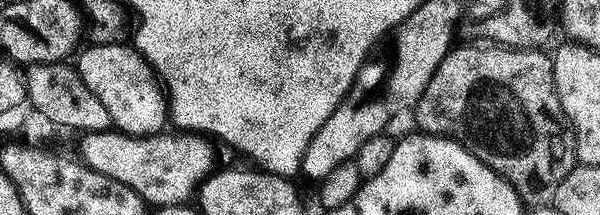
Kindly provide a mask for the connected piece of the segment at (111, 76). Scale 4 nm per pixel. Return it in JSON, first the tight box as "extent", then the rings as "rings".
{"extent":[76,44,168,136],"rings":[[[90,44],[87,47],[77,55],[76,69],[96,100],[108,108],[111,123],[123,134],[143,136],[159,133],[165,127],[162,125],[168,122],[168,94],[146,57],[130,44]]]}

